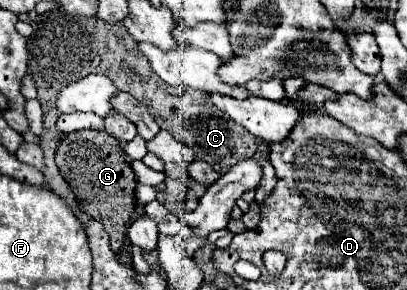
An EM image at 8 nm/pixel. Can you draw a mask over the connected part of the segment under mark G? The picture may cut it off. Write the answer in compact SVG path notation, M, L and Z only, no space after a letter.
M78 130L68 134L56 150L56 166L60 168L70 190L74 192L80 210L104 224L114 252L118 252L126 238L126 230L136 204L136 176L130 164L122 158L118 144L120 142L106 130Z

